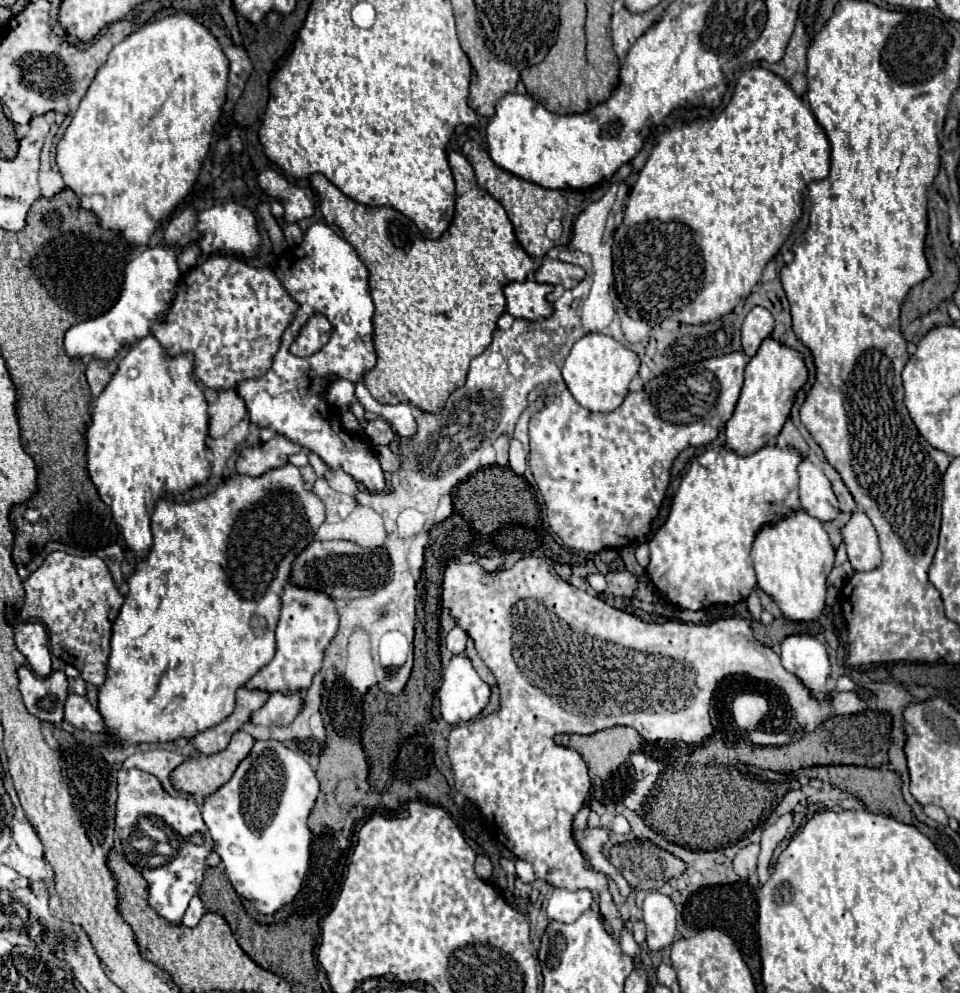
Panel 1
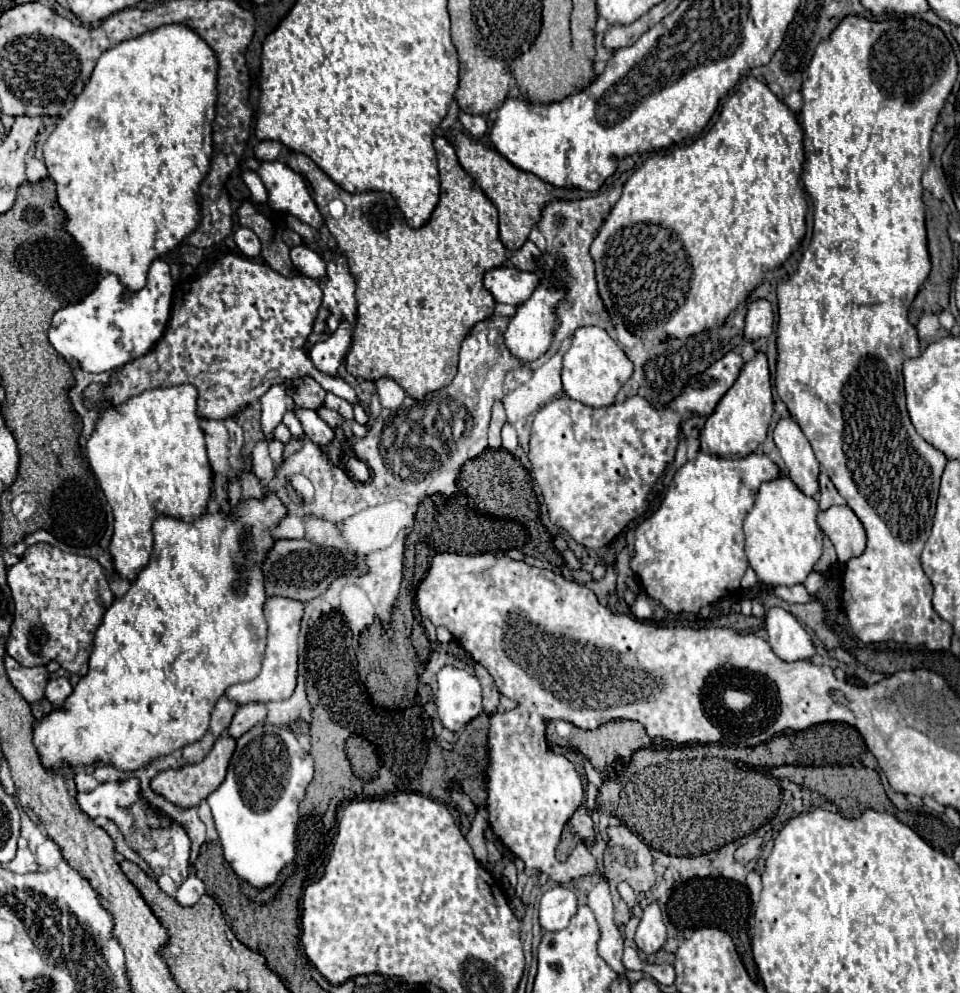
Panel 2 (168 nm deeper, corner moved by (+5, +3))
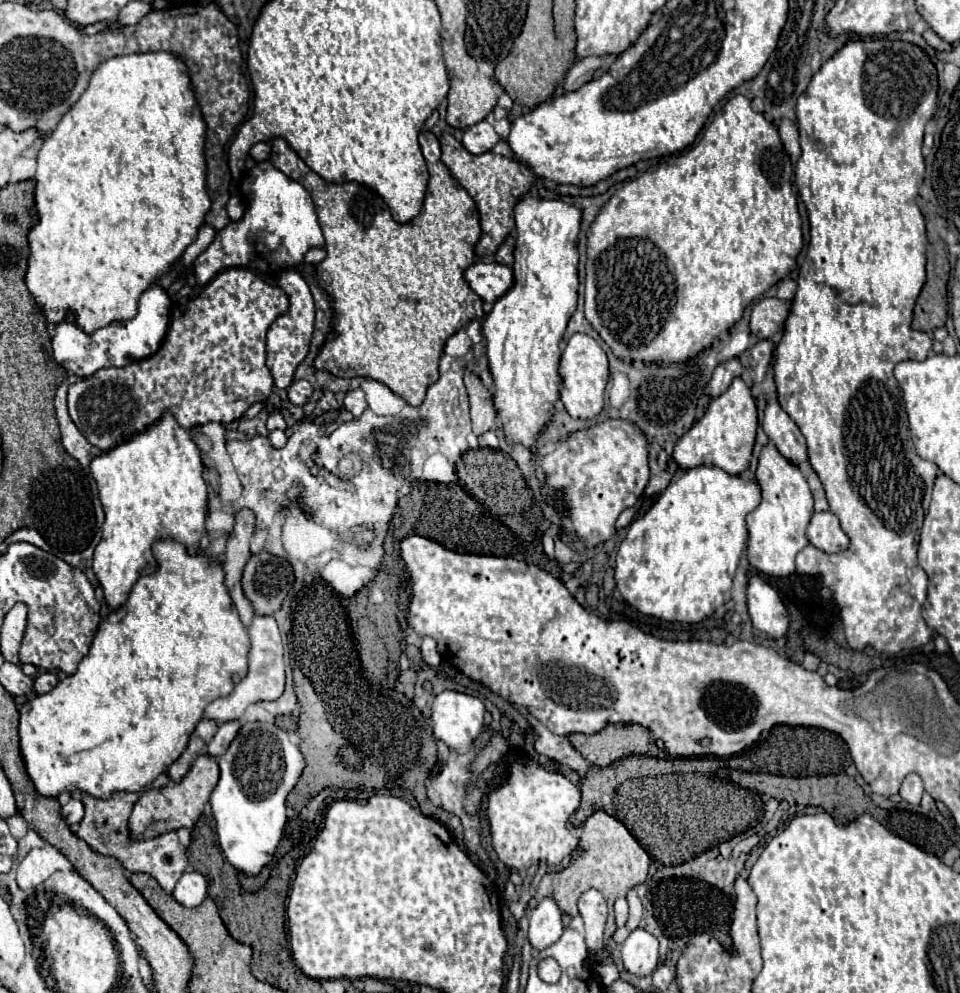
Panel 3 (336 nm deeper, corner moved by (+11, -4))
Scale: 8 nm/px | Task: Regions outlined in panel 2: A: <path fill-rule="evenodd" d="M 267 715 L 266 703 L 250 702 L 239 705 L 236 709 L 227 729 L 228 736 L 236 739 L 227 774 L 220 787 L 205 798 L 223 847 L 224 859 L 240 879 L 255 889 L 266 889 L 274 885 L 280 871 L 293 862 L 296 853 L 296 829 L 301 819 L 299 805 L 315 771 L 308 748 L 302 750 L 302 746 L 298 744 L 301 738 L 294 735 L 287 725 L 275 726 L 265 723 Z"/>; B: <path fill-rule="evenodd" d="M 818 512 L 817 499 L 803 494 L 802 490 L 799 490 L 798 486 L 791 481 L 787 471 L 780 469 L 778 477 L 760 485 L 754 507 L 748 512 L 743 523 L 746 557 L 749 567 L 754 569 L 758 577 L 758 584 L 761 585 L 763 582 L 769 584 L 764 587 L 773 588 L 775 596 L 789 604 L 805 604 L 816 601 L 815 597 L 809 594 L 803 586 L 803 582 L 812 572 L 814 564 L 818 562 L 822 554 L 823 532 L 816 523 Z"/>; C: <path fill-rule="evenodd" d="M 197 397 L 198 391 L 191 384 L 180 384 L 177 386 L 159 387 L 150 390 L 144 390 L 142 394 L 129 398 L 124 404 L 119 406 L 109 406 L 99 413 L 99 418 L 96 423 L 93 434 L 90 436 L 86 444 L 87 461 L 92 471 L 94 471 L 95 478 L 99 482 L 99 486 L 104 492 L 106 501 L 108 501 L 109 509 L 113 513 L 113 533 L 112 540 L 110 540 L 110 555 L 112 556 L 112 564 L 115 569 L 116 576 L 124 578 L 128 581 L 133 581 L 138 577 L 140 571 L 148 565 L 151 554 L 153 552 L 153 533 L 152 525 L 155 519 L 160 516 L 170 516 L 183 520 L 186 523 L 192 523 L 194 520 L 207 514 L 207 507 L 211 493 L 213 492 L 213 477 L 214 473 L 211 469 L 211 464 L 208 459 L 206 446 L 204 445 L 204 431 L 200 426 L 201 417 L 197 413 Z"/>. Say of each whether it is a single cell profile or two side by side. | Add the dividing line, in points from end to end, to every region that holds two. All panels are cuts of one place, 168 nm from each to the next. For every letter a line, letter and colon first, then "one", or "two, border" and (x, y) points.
A: two, border (264, 723), (257, 723), (236, 739)
B: two, border (802, 584), (777, 585), (773, 588)
C: one

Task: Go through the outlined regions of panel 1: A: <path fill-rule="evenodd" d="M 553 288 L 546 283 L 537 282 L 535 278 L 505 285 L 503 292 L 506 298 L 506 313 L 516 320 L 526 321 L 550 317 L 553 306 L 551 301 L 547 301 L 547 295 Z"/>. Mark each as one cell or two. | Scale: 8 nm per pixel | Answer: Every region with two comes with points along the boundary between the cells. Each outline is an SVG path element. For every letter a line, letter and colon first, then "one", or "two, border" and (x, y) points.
A: one

